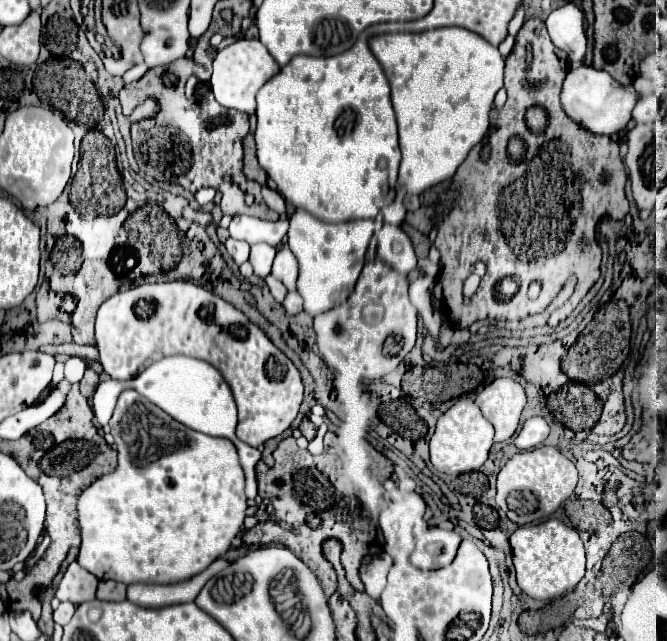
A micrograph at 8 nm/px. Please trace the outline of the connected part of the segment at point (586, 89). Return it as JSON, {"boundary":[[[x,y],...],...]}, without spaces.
{"boundary":[[[593,67],[570,69],[563,83],[563,91],[561,91],[561,103],[563,103],[565,113],[579,125],[601,135],[613,135],[625,129],[625,125],[631,119],[631,109],[635,101],[637,101],[637,93],[631,85],[623,87],[609,73],[597,71]]]}

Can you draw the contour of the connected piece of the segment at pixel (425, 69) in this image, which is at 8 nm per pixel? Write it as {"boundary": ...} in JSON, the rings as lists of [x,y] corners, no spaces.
{"boundary":[[[441,27],[441,29],[429,29],[429,31],[421,31],[421,33],[385,33],[385,35],[377,35],[369,41],[369,47],[373,51],[373,55],[377,57],[377,61],[381,63],[385,77],[391,85],[391,103],[397,115],[397,125],[399,125],[399,145],[401,145],[401,167],[399,167],[399,185],[407,191],[407,193],[423,193],[425,189],[443,183],[447,179],[451,179],[457,171],[457,167],[465,161],[465,157],[469,155],[469,151],[481,143],[481,139],[485,137],[487,129],[489,129],[489,111],[491,111],[491,103],[495,93],[503,87],[503,57],[497,51],[497,47],[493,47],[491,43],[487,43],[481,35],[475,35],[473,31],[467,31],[463,27]]]}

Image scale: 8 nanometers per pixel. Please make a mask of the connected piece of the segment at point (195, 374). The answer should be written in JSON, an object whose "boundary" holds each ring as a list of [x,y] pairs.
{"boundary":[[[171,355],[171,357],[163,357],[161,361],[153,363],[151,367],[147,367],[139,377],[129,379],[129,381],[113,381],[113,379],[105,379],[97,385],[95,395],[93,395],[93,409],[95,415],[99,415],[99,423],[107,425],[117,397],[121,391],[125,389],[135,389],[137,393],[141,393],[143,397],[147,397],[151,403],[155,403],[157,407],[161,407],[167,415],[171,415],[175,421],[183,423],[185,427],[199,431],[199,433],[207,433],[211,437],[225,437],[229,439],[239,453],[239,463],[245,471],[245,495],[249,499],[255,499],[257,495],[257,481],[255,481],[255,465],[261,459],[261,451],[255,447],[249,447],[247,443],[239,441],[235,435],[235,427],[237,427],[237,407],[235,407],[235,399],[231,393],[231,387],[227,385],[227,381],[223,379],[223,375],[209,365],[207,361],[195,359],[195,357],[183,357],[183,355]]]}

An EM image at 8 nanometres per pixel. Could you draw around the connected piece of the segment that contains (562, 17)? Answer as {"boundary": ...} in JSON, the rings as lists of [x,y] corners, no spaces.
{"boundary":[[[567,3],[555,9],[545,23],[553,45],[565,51],[573,63],[581,63],[587,45],[581,9],[575,3]]]}

